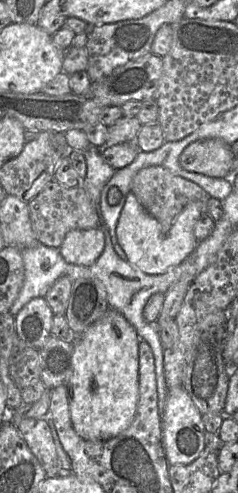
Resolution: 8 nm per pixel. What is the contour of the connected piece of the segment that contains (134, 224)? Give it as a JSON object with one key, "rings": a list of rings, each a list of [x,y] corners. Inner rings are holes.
{"rings":[[[129,192],[116,229],[117,240],[127,256],[127,262],[149,275],[163,274],[169,268],[180,265],[198,245],[194,226],[203,213],[206,213],[206,204],[193,201],[176,217],[168,233],[163,233],[160,223],[143,208],[134,193]]]}

